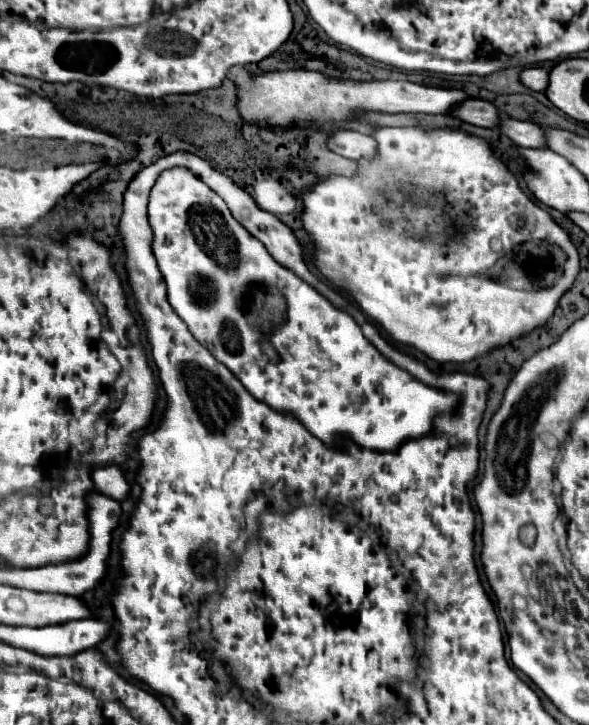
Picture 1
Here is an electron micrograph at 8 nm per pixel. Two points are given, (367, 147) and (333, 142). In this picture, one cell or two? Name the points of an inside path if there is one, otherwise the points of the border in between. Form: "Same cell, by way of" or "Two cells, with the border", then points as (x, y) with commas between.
Same cell, by way of (355, 145)

